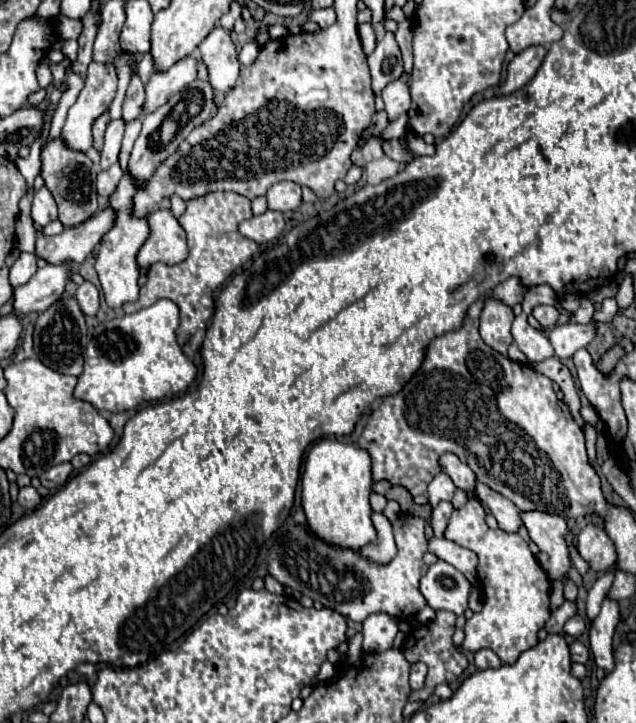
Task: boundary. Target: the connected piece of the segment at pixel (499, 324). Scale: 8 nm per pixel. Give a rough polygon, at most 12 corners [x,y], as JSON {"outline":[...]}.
{"outline":[[487,299],[481,339],[507,355],[515,315],[501,301]]}

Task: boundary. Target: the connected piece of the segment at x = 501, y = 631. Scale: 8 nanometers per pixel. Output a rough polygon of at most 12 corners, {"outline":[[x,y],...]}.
{"outline":[[471,499],[445,539],[479,557],[483,607],[465,651],[503,663],[551,615],[547,573],[517,533],[489,529]]}

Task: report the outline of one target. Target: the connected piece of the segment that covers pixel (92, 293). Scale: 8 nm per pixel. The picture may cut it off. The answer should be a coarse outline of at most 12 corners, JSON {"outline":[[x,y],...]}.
{"outline":[[85,281],[77,289],[77,301],[85,315],[95,317],[101,305],[99,291]]}

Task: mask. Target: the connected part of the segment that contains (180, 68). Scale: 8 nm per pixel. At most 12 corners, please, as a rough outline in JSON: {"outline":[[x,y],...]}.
{"outline":[[183,57],[145,85],[143,113],[195,81],[197,59]]}

